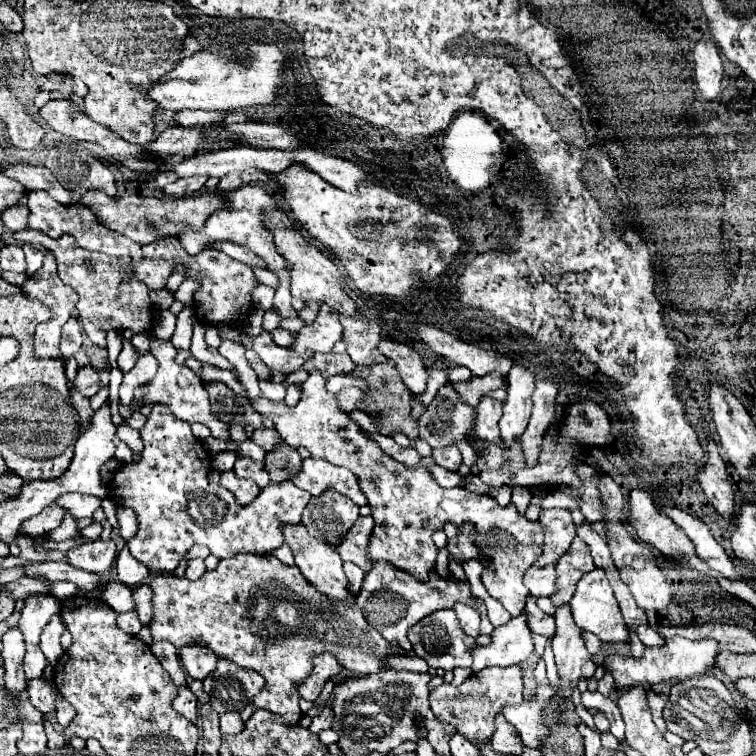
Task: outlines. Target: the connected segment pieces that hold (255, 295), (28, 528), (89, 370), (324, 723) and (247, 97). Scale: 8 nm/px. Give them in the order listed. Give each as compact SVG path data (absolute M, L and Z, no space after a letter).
M261 282L253 289L251 299L256 309L268 310L273 307L275 290Z
M51 503L49 507L45 507L45 511L41 511L41 515L27 519L21 527L25 535L41 535L41 533L51 533L53 529L57 529L61 521L63 521L63 509Z
M81 367L81 369L79 369L77 379L75 379L75 387L77 387L83 395L93 397L93 395L99 391L99 385L101 385L101 379L99 379L97 369L93 369L93 367Z
M327 709L327 711L319 713L317 717L313 717L313 721L311 721L311 725L309 725L309 731L315 733L315 735L319 735L323 729L329 729L331 723L333 723L333 713Z
M277 43L259 45L257 47L257 57L249 63L243 63L243 65L237 65L235 61L227 61L223 57L217 57L209 51L199 51L191 57L183 59L175 69L165 73L163 79L153 83L149 93L147 93L147 99L155 101L159 105L159 109L167 109L167 111L183 111L183 109L231 111L231 109L245 109L245 107L253 107L253 105L267 105L269 99L275 97L275 93L279 89L279 81L283 79L283 61L285 59L283 59Z

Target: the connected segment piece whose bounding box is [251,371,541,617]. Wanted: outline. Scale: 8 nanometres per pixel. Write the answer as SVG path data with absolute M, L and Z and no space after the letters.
M319 371L309 373L309 379L303 383L303 397L295 407L287 407L283 401L265 399L263 395L253 399L251 405L257 413L273 421L279 435L293 449L305 447L311 457L347 467L357 475L361 491L371 507L371 517L375 519L367 547L371 563L387 561L395 569L427 581L439 551L431 539L433 531L443 529L443 523L455 523L457 527L461 523L473 523L473 527L477 527L477 547L485 551L493 563L493 571L485 569L481 575L485 589L509 611L511 617L521 615L525 597L529 595L523 585L523 575L541 553L541 527L537 527L537 521L521 517L513 503L501 507L489 495L471 493L459 486L450 489L437 487L425 467L407 469L389 459L389 455L365 437L365 431L359 425L355 425L345 413L337 411L335 397L325 391L325 379Z

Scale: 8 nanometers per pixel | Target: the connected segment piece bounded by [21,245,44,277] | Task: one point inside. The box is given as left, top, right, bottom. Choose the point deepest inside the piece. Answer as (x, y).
(34, 255)

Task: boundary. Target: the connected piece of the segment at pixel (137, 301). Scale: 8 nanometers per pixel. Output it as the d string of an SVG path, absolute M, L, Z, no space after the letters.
M19 231L13 235L19 243L33 243L49 249L57 259L57 273L63 283L71 285L73 291L79 295L77 311L83 325L85 335L95 343L97 347L107 347L107 331L125 331L131 329L135 335L151 331L153 327L153 309L149 299L149 289L145 283L139 283L137 279L129 279L129 283L117 285L117 281L123 277L125 271L129 271L131 259L129 257L109 257L105 253L93 253L77 245L77 241L71 235L63 235L59 239L51 239L39 231Z

